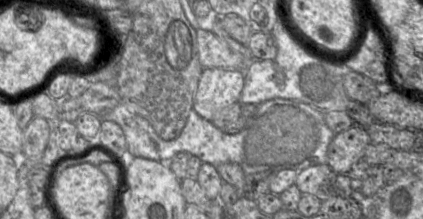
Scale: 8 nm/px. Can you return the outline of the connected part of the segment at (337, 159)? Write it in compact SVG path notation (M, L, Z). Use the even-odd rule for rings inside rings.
M353 125L333 133L328 145L326 164L337 174L347 174L361 159L371 143L366 129Z

